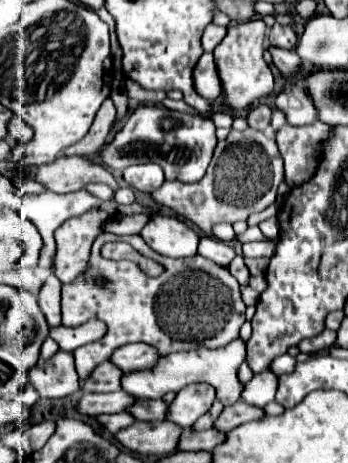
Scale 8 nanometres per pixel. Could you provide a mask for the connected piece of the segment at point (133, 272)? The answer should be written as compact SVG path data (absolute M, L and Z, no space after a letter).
M101 234L95 240L91 250L91 272L95 272L95 276L105 276L111 284L97 286L89 276L75 280L73 284L63 284L63 324L79 326L93 318L107 324L107 334L103 338L73 352L81 382L89 378L97 364L107 362L117 348L131 342L153 344L161 356L165 356L193 348L221 348L239 338L239 328L245 322L245 304L241 298L241 286L231 276L229 268L213 264L203 256L185 260L165 258L151 250L139 234L119 236L119 240L129 242L137 252L153 258L165 268L161 276L149 278L131 260L105 260L101 256L101 246L109 240L113 240L111 234Z

